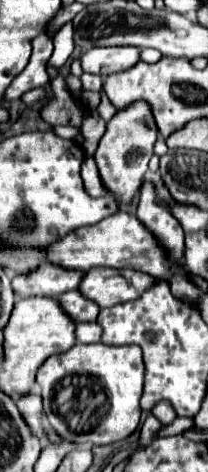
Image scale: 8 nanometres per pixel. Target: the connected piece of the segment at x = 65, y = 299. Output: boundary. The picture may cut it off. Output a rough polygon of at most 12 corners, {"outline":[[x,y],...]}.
{"outline":[[78,291],[62,293],[58,301],[70,317],[96,321],[94,301]]}

